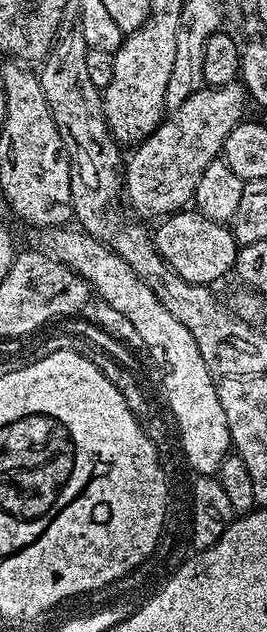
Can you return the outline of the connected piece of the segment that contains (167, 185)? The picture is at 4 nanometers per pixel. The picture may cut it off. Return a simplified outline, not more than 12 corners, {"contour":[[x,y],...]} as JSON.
{"contour":[[238,82],[203,87],[134,148],[123,191],[143,219],[192,202],[244,120]]}

